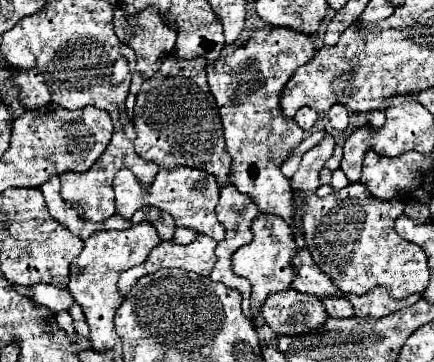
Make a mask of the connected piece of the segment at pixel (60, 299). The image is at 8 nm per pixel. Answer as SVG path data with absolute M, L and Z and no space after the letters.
M37 284L37 286L33 286L31 298L37 304L43 304L43 306L47 306L53 312L61 312L61 310L67 310L69 306L73 306L71 292L67 288L55 288L51 284Z

